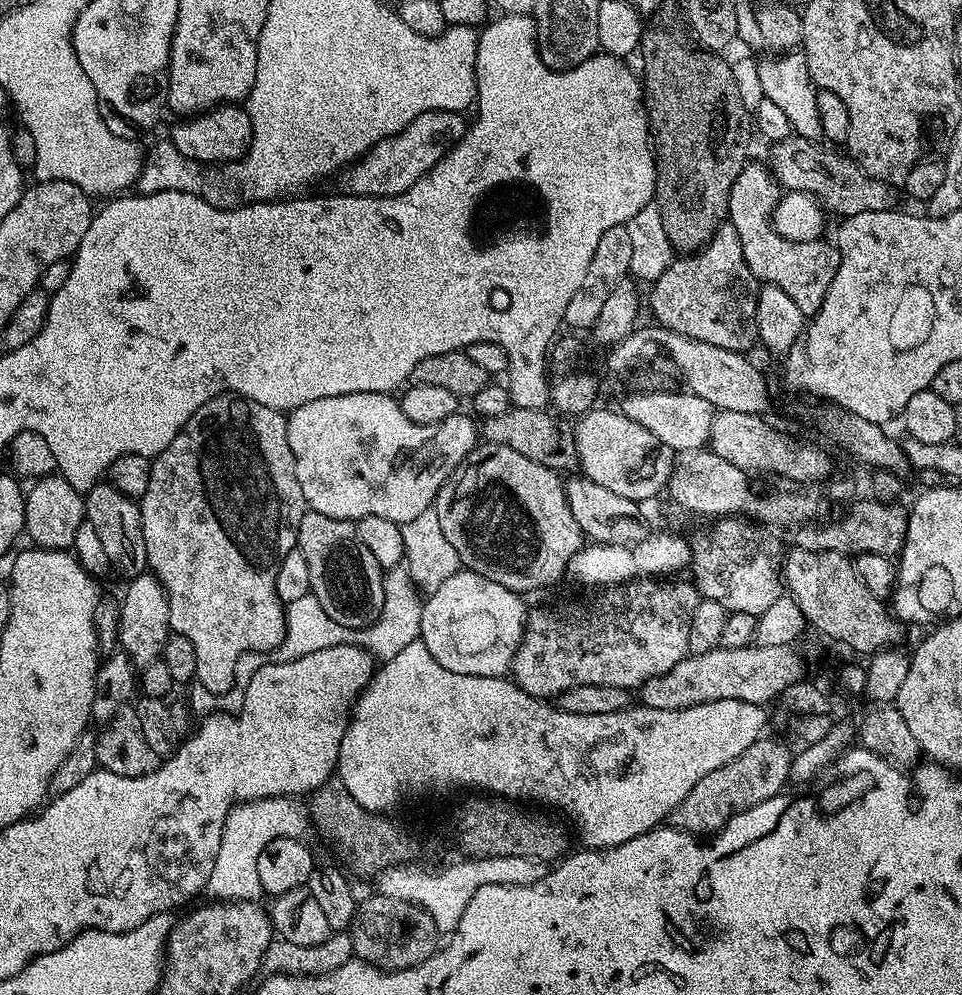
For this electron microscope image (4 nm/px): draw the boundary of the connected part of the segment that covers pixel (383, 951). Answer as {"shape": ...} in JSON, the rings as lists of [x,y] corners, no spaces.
{"shape":[[[379,892],[359,903],[350,935],[353,957],[381,972],[416,968],[423,960],[430,959],[438,948],[437,926],[424,910],[408,900],[390,898]]]}

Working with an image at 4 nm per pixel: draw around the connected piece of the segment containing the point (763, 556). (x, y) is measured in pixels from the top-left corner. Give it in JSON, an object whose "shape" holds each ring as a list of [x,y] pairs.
{"shape":[[[716,518],[709,524],[709,528],[690,536],[690,572],[695,591],[703,599],[718,602],[725,613],[741,612],[758,618],[782,594],[779,542],[767,527],[744,518]]]}

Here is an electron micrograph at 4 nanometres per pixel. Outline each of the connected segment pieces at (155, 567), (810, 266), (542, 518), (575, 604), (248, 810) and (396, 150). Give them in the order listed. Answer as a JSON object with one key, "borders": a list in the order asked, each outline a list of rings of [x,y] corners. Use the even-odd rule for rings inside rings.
{"borders":[[[[221,394],[207,400],[186,422],[186,426],[152,460],[150,470],[150,486],[146,486],[146,494],[139,501],[140,517],[142,518],[142,538],[146,538],[146,558],[148,568],[154,573],[157,580],[168,596],[170,606],[169,629],[175,635],[186,638],[194,646],[194,658],[198,658],[195,683],[206,686],[213,697],[229,692],[234,683],[234,666],[238,658],[247,652],[271,653],[280,645],[286,634],[286,606],[276,593],[276,575],[278,566],[290,550],[297,547],[296,539],[300,523],[306,511],[302,486],[298,482],[298,470],[294,462],[294,454],[290,450],[288,437],[288,422],[285,413],[279,408],[262,406],[262,402],[251,400],[249,396],[239,394]]],[[[745,163],[730,190],[727,219],[738,230],[738,242],[742,242],[742,254],[753,276],[764,284],[778,286],[797,304],[798,310],[815,314],[820,309],[832,285],[834,274],[840,265],[840,254],[835,243],[823,244],[823,239],[812,241],[788,241],[776,232],[771,222],[774,195],[764,188],[766,168],[763,163]]],[[[488,444],[481,447],[479,451],[471,452],[467,460],[460,464],[451,476],[448,482],[444,484],[436,495],[434,507],[438,514],[439,525],[442,526],[442,532],[445,534],[447,542],[454,546],[457,551],[461,565],[469,572],[477,572],[482,578],[486,578],[490,582],[498,582],[502,586],[506,586],[506,590],[517,594],[525,594],[524,592],[532,592],[535,588],[540,588],[543,584],[552,584],[564,572],[564,567],[571,565],[576,559],[577,552],[585,547],[586,537],[581,532],[578,522],[574,520],[574,514],[570,514],[570,506],[566,502],[562,480],[557,473],[551,468],[542,466],[538,462],[534,462],[530,458],[526,458],[526,454],[518,454],[518,450],[510,450],[510,446],[505,444]]],[[[633,578],[615,584],[609,584],[601,587],[593,596],[584,596],[581,600],[564,600],[561,604],[552,604],[549,608],[532,608],[527,609],[524,617],[524,633],[518,637],[517,646],[510,656],[510,676],[514,683],[524,692],[529,692],[531,696],[537,698],[559,697],[561,692],[570,690],[574,686],[618,686],[629,690],[639,689],[640,685],[645,684],[650,678],[666,674],[666,670],[670,670],[674,665],[689,655],[688,651],[688,635],[690,634],[690,626],[688,625],[690,609],[693,607],[694,592],[687,583],[684,584],[668,584],[672,582],[661,582],[656,578]]],[[[279,796],[237,803],[229,811],[224,823],[222,842],[218,846],[218,858],[208,879],[207,895],[212,895],[209,897],[220,902],[259,901],[262,893],[258,882],[258,854],[262,854],[262,850],[266,850],[266,846],[274,842],[274,838],[285,835],[291,829],[288,828],[291,824],[300,824],[306,820],[305,816],[303,807],[299,808],[296,802]]],[[[423,112],[418,114],[401,132],[395,132],[392,136],[382,138],[374,147],[367,148],[359,160],[353,160],[343,169],[343,191],[354,196],[401,196],[444,157],[444,153],[448,151],[454,138],[464,135],[466,131],[464,118],[459,112]]]]}

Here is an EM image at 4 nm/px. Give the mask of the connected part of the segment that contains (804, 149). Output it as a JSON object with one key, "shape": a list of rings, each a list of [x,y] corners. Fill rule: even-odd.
{"shape":[[[793,134],[784,140],[771,141],[762,160],[767,171],[771,175],[772,172],[776,175],[781,189],[805,192],[806,195],[815,197],[829,213],[837,212],[840,218],[863,212],[891,212],[897,207],[897,189],[893,185],[866,174],[866,170],[859,168],[851,155],[823,146],[828,147],[823,143]]]}

